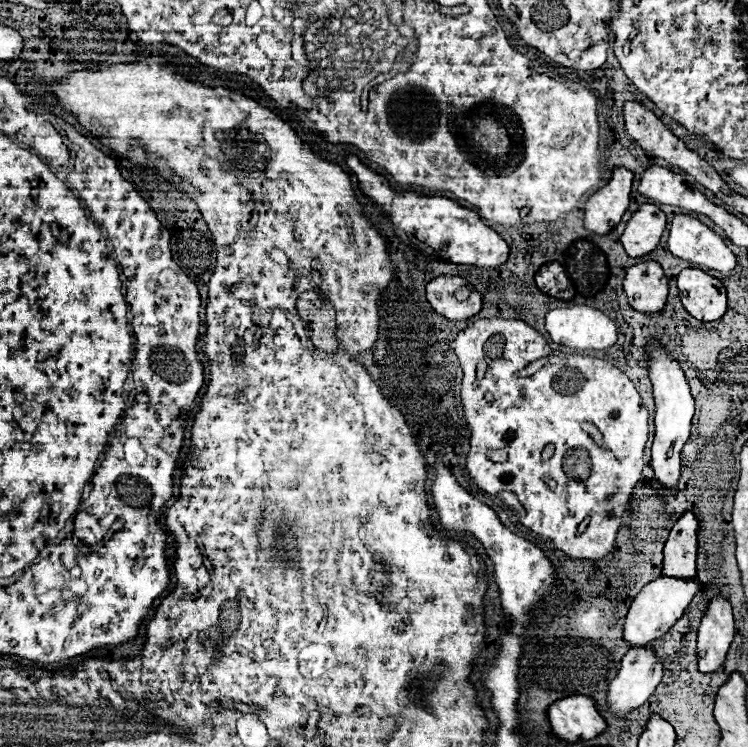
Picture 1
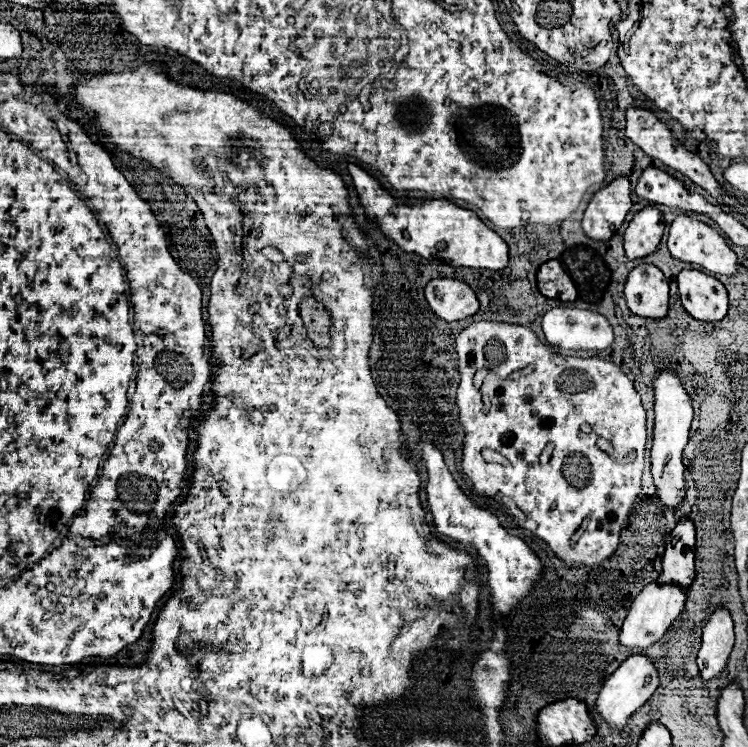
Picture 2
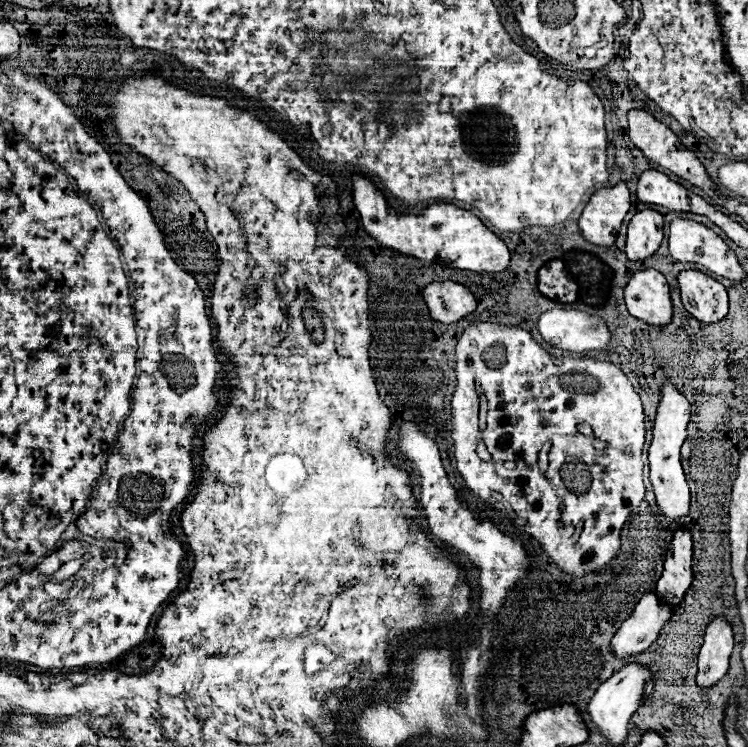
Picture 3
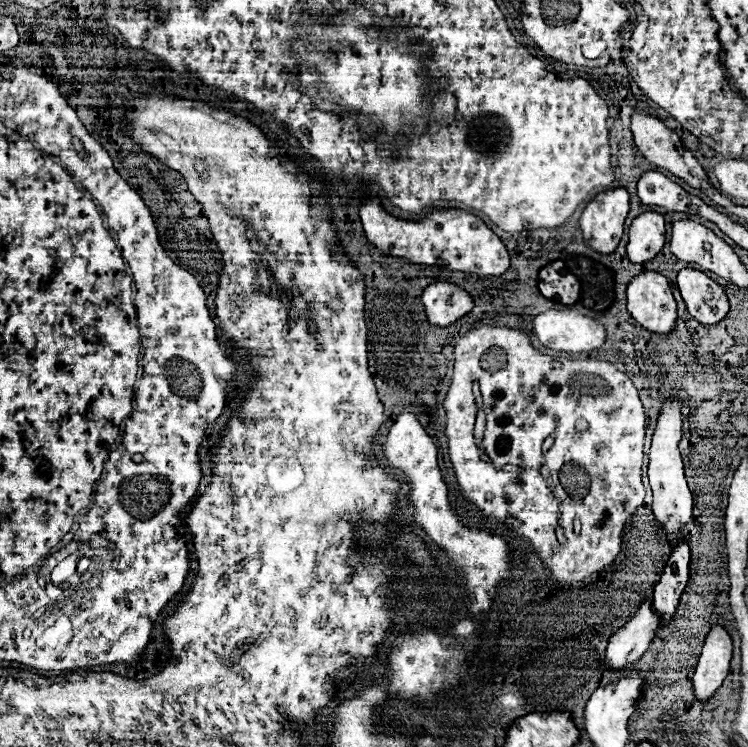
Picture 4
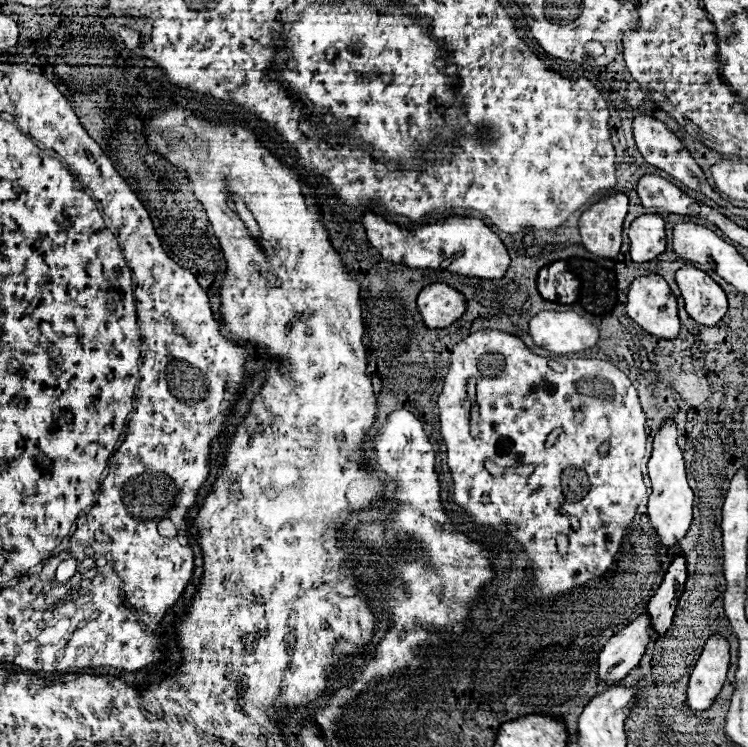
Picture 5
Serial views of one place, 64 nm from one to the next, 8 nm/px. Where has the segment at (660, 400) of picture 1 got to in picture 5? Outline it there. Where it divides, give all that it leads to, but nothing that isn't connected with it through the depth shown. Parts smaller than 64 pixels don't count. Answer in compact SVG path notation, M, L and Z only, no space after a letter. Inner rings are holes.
M670 420L664 422L660 432L654 436L654 448L648 460L648 476L652 482L652 494L648 498L648 518L652 528L660 536L662 546L666 550L672 550L688 534L692 522L692 490L686 482L682 452L676 444L676 426Z

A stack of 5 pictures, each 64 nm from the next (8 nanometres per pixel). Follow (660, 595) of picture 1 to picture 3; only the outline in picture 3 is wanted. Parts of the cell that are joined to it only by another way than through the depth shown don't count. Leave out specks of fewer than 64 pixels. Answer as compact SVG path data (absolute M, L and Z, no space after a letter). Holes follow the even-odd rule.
M654 592L644 594L630 618L614 634L610 648L620 660L628 660L644 652L660 634L662 626L672 618L674 608L662 604Z

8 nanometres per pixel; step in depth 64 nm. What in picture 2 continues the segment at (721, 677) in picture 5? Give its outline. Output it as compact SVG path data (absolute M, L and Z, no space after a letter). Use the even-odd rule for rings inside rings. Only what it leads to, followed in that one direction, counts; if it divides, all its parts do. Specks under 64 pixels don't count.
M716 608L702 630L702 648L698 652L698 668L702 680L712 680L724 672L732 646L732 618L726 608Z

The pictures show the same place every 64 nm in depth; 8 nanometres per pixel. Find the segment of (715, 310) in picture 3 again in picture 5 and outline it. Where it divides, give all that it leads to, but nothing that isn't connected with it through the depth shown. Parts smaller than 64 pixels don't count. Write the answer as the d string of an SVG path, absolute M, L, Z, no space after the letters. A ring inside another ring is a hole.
M682 266L676 270L676 284L686 300L686 312L704 326L716 326L728 310L724 290L702 270Z

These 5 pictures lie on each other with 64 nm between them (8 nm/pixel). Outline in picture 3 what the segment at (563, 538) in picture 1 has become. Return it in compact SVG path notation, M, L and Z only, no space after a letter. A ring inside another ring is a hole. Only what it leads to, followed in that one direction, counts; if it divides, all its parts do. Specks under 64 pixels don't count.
M482 322L482 324L476 324L476 326L470 326L462 332L462 336L458 338L456 342L456 390L452 394L452 438L454 438L454 460L456 460L456 466L458 466L458 472L462 474L464 478L464 484L484 502L488 504L488 498L496 496L499 499L499 494L512 506L512 510L526 518L526 526L524 526L524 532L528 532L532 538L536 538L540 544L542 544L542 550L548 558L552 558L552 562L564 572L564 574L570 574L570 576L576 576L576 578L582 578L584 574L588 572L594 572L594 570L600 570L604 568L620 550L620 530L624 526L624 522L628 520L628 516L634 512L634 508L638 508L638 504L644 500L644 482L642 482L642 446L644 446L644 410L642 410L642 402L640 402L640 396L638 392L632 388L628 376L616 368L614 364L610 362L604 362L604 360L592 360L592 358L554 358L550 356L546 350L542 350L530 336L530 332L522 330L522 328L514 328L514 326L502 326L502 324L490 324L490 322ZM474 380L480 380L482 384L482 392L486 396L486 402L488 402L488 420L486 420L486 430L480 432L478 430L478 406L480 406L480 400L478 400L478 394L476 394L476 388L474 388ZM576 420L580 422L588 422L592 426L592 436L584 436L576 430ZM478 440L484 440L488 452L492 454L492 460L490 462L484 462L476 456L476 446L478 446ZM546 440L552 440L552 448L550 448L550 468L546 474L542 474L538 470L538 452L542 448L542 444ZM595 440L600 442L606 442L609 452L602 452L595 446ZM504 462L514 462L516 468L514 470L508 470L504 466ZM582 522L582 532L580 536L574 536L576 532L576 524Z

